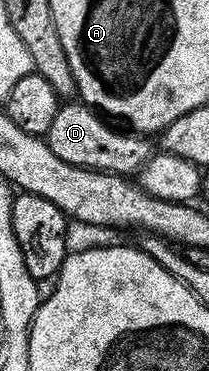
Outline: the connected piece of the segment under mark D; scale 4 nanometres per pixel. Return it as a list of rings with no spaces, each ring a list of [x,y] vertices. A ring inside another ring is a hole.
[[[80,101],[62,103],[47,131],[47,141],[52,150],[61,158],[73,164],[94,169],[119,173],[127,176],[136,172],[147,162],[151,150],[146,137],[127,131],[121,132],[109,126],[109,123],[96,109]]]

